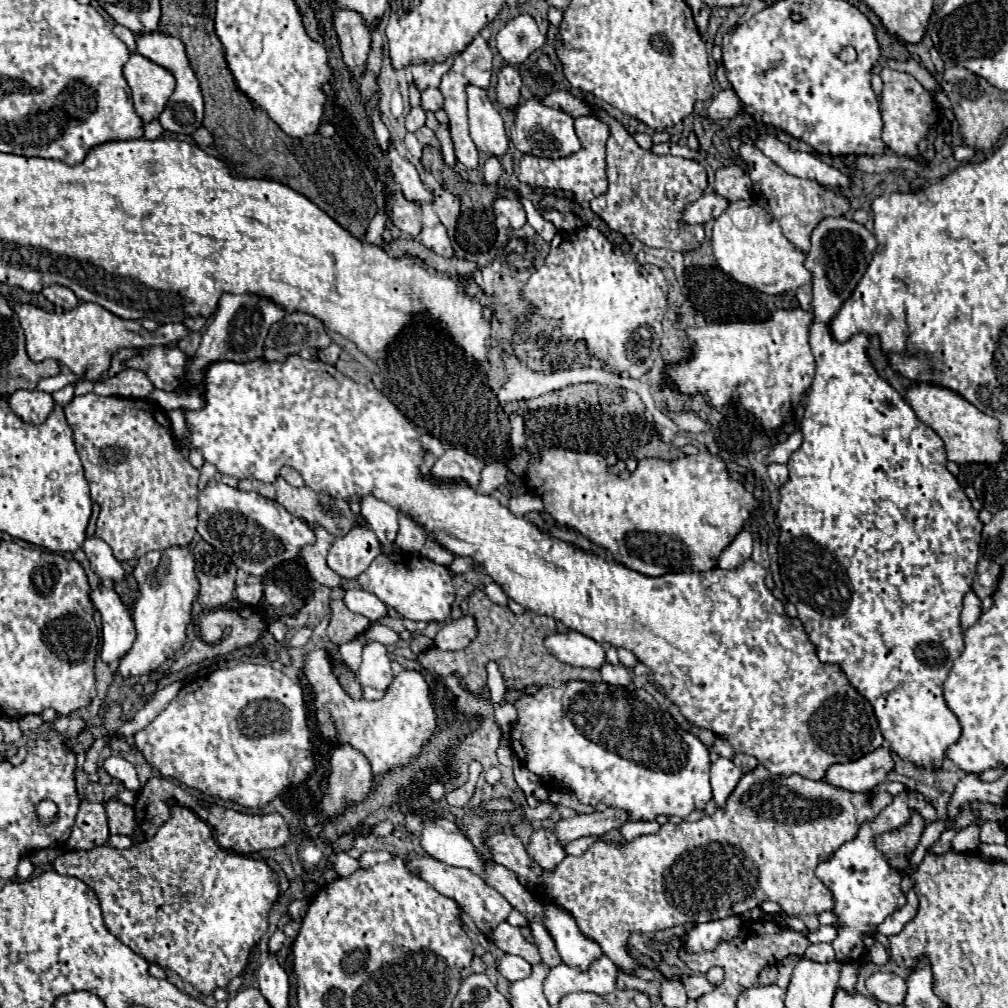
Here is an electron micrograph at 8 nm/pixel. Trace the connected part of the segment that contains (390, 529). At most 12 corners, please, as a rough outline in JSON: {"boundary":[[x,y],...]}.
{"boundary":[[368,495],[362,515],[380,543],[396,539],[398,511]]}

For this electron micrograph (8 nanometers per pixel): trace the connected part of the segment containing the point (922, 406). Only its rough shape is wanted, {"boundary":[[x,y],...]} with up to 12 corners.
{"boundary":[[914,385],[906,399],[948,461],[998,463],[1000,421],[958,393]]}

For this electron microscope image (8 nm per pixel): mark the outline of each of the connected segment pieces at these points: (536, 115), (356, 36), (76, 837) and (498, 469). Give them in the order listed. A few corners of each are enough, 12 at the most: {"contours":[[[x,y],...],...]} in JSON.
{"contours":[[[530,97],[516,107],[518,151],[558,159],[580,149],[572,117]],[[334,11],[342,57],[350,77],[366,71],[370,29],[358,13]],[[80,799],[68,849],[96,849],[110,837],[104,803]],[[506,465],[484,467],[476,493],[490,495],[506,481]]]}

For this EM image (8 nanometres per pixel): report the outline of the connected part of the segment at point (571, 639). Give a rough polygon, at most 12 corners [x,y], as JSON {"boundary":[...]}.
{"boundary":[[578,631],[554,633],[544,647],[562,663],[600,669],[604,647]]}

